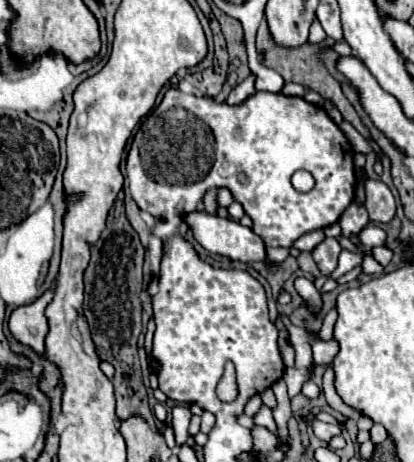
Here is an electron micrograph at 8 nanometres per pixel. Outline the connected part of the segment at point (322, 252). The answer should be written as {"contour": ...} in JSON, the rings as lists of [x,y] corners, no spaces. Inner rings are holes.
{"contour":[[[326,238],[316,250],[312,250],[312,256],[322,274],[330,274],[336,270],[336,260],[338,260],[340,250],[342,250],[342,246],[336,238]]]}

